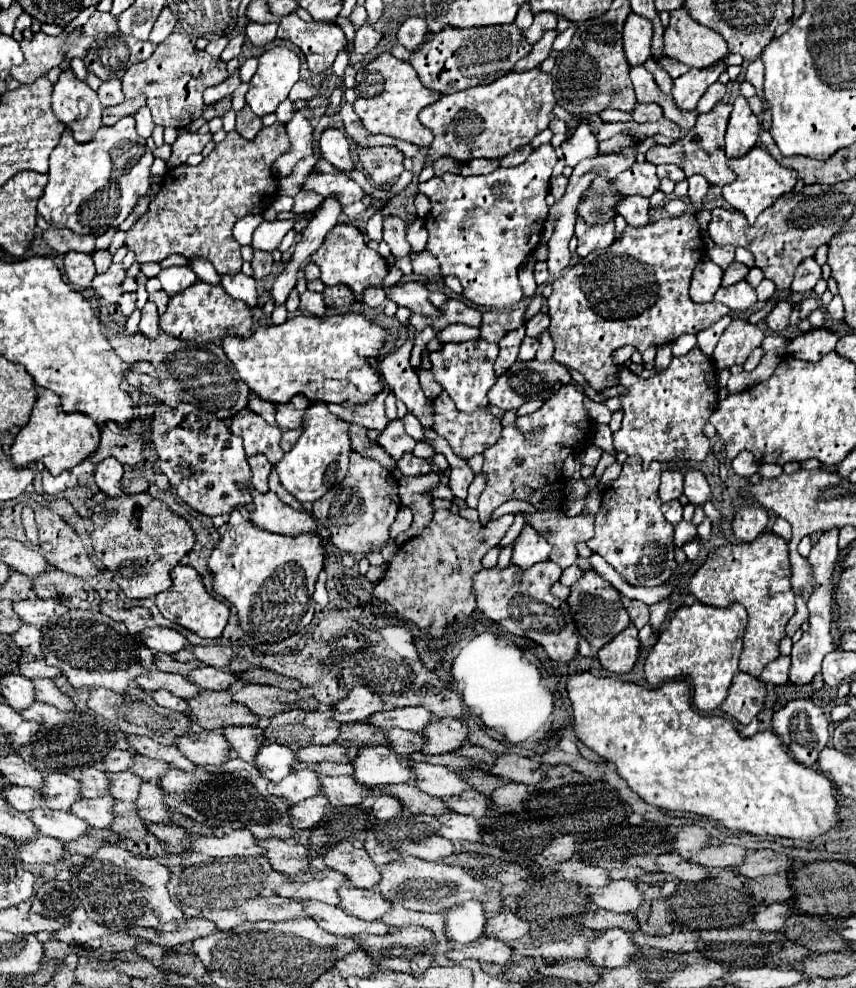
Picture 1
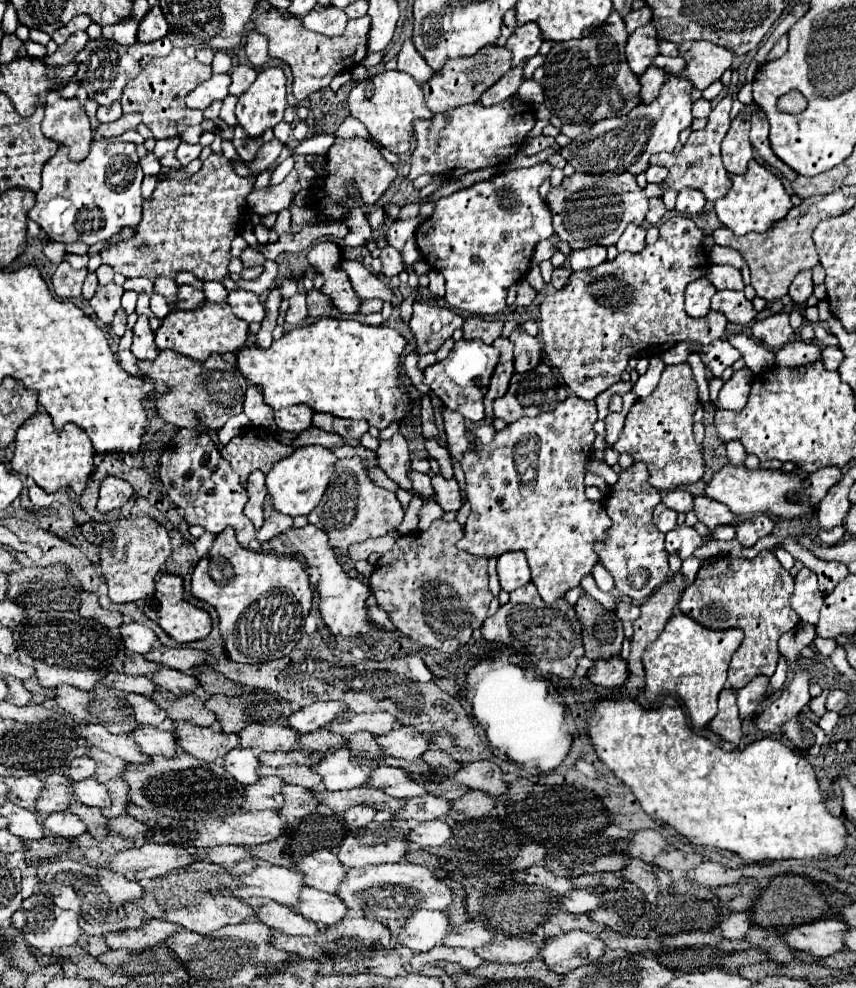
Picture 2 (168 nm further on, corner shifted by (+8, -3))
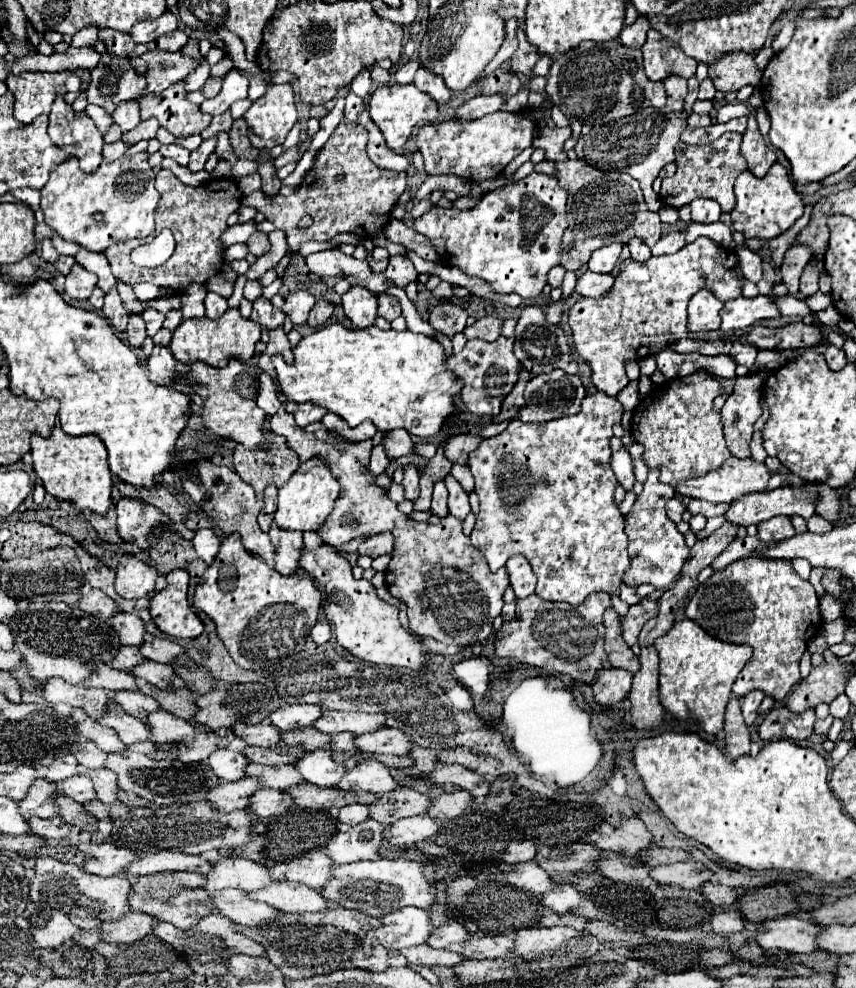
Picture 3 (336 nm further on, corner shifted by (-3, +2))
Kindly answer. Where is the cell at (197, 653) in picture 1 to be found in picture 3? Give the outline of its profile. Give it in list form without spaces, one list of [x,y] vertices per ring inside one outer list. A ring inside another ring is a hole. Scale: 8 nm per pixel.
[[[151,634],[145,636],[145,642],[143,642],[143,646],[139,650],[141,650],[141,654],[147,660],[163,662],[163,664],[171,664],[177,656],[181,656],[181,654],[187,652],[183,646],[175,644],[173,640],[169,640],[169,638],[157,638],[157,636],[151,636]]]

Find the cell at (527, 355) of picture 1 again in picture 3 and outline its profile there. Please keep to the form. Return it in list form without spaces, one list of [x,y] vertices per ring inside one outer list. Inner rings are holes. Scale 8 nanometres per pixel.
[[[537,306],[523,308],[523,312],[521,312],[519,320],[517,320],[517,328],[515,328],[515,356],[521,362],[521,366],[525,370],[529,370],[531,374],[551,372],[553,368],[567,368],[567,372],[575,372],[575,368],[571,368],[575,364],[575,360],[573,360],[573,350],[569,346],[567,334],[559,326],[547,324],[543,310],[537,308]]]

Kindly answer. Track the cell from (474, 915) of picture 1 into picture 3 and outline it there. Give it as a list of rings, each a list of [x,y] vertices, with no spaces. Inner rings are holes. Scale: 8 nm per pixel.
[[[403,908],[383,916],[383,926],[367,934],[367,940],[379,940],[387,950],[401,950],[425,944],[433,932],[433,922],[423,908]]]

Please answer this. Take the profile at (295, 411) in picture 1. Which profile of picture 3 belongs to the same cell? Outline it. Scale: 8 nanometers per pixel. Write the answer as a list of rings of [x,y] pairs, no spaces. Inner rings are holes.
[[[287,402],[285,404],[285,410],[295,418],[297,426],[301,426],[301,428],[305,428],[305,426],[309,426],[313,422],[319,422],[327,414],[327,410],[323,410],[321,406],[311,406],[309,402],[307,404]]]

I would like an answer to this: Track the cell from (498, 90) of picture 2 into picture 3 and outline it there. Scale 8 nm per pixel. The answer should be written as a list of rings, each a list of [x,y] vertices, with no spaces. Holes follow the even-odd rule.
[[[491,94],[491,96],[475,96],[471,100],[467,100],[463,106],[459,106],[455,110],[455,118],[463,118],[463,120],[471,120],[471,118],[481,118],[485,114],[497,112],[503,104],[505,104],[507,96],[503,94]]]

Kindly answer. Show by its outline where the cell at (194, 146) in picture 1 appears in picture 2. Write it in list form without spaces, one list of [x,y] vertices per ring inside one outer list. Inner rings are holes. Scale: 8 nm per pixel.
[[[180,143],[178,151],[176,151],[176,159],[180,161],[180,165],[188,165],[190,161],[194,161],[202,151],[202,145],[188,145],[188,143]]]

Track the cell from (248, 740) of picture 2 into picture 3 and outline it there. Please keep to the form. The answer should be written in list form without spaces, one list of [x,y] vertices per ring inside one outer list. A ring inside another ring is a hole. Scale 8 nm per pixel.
[[[235,722],[233,732],[243,738],[249,746],[277,746],[281,742],[281,730],[277,730],[273,724],[263,722],[263,724],[245,724],[245,722]]]

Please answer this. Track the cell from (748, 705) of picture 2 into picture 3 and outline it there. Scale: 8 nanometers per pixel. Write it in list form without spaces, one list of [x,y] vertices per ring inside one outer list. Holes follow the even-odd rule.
[[[753,690],[753,692],[749,692],[747,696],[743,696],[743,698],[741,698],[743,718],[745,718],[745,722],[747,722],[749,726],[757,720],[757,708],[759,708],[759,704],[761,704],[763,696],[765,696],[765,694],[763,694],[761,690]]]

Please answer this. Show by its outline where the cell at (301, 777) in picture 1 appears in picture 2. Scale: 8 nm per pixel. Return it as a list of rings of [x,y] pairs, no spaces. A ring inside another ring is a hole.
[[[260,777],[254,785],[246,787],[244,799],[242,799],[242,811],[264,811],[264,809],[276,809],[282,805],[284,797],[280,795],[282,779],[278,777]]]

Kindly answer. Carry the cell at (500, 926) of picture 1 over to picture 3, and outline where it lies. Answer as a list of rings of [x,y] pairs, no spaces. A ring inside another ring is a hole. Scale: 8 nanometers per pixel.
[[[449,922],[449,924],[435,928],[427,944],[433,948],[449,948],[451,944],[459,944],[465,940],[469,940],[469,932],[459,922]]]

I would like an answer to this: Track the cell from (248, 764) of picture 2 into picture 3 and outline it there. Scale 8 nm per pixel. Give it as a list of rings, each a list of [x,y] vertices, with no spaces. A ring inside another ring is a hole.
[[[229,748],[213,752],[207,762],[215,770],[215,774],[223,780],[241,780],[241,778],[245,778],[245,768],[249,764],[245,754],[229,750]]]

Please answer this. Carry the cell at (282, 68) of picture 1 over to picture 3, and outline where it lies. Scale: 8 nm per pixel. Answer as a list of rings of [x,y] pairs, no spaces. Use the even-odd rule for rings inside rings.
[[[289,82],[271,84],[267,92],[251,104],[243,116],[249,124],[249,138],[255,148],[273,148],[285,142],[297,120],[295,94]]]

